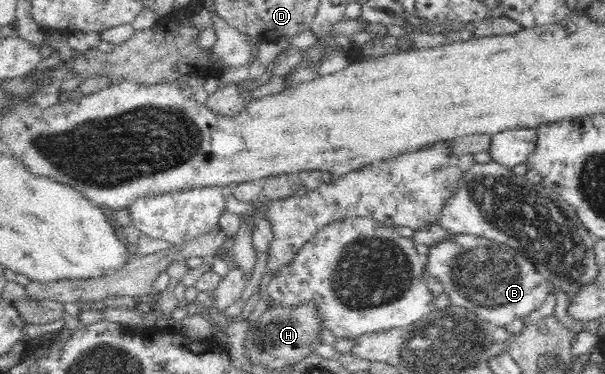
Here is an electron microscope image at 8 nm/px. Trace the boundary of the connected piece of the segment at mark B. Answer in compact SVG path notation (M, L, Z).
M453 234L452 240L428 247L425 270L440 280L444 286L444 292L450 299L450 305L467 308L480 318L497 325L510 324L516 318L523 320L533 318L535 312L538 308L542 308L544 301L550 294L547 280L536 270L531 260L528 260L514 248L498 244L484 237Z

